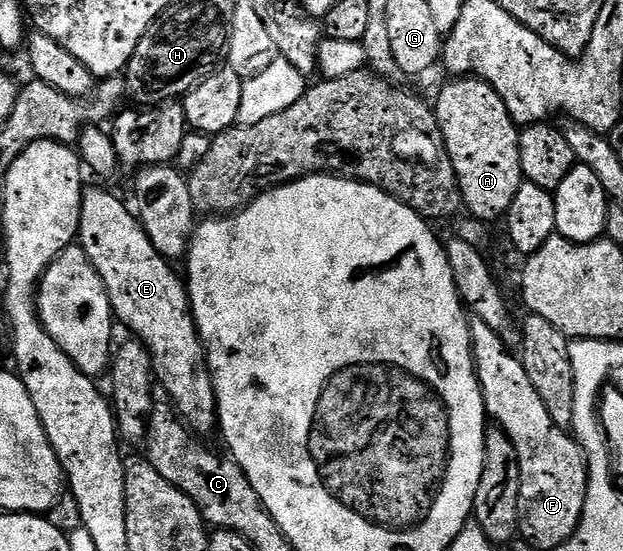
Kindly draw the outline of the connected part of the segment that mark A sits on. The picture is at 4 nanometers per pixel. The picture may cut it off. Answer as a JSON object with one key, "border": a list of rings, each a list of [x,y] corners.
{"border":[[[457,77],[449,82],[453,83],[438,93],[435,110],[451,165],[455,165],[461,202],[474,219],[500,220],[508,215],[511,201],[515,201],[515,193],[519,193],[523,182],[518,124],[507,113],[507,105],[503,105],[499,93],[482,79]]]}

